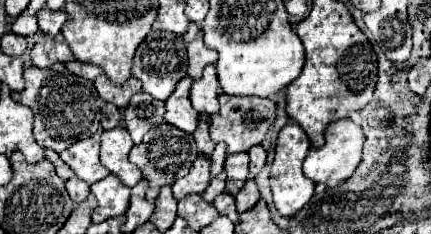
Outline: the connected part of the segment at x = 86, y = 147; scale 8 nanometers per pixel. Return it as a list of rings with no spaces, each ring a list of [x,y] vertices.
[[[88,138],[88,140],[80,140],[80,142],[72,144],[68,150],[60,152],[60,158],[76,172],[76,176],[80,176],[80,180],[94,184],[96,180],[102,180],[110,174],[100,164],[98,150],[100,150],[100,142],[94,138]]]

